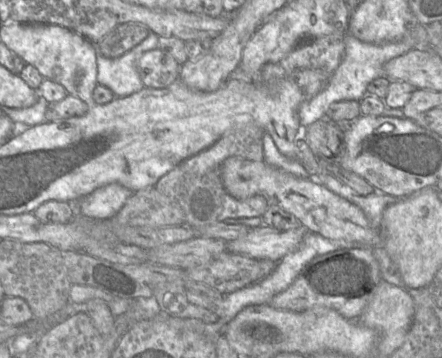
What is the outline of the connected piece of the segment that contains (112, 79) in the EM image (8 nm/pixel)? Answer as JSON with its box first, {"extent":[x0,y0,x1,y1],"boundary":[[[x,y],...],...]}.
{"extent":[97,32,158,97],"boundary":[[[152,32],[138,45],[116,58],[107,58],[97,51],[97,83],[109,88],[115,97],[126,97],[144,88],[138,63],[142,54],[158,46],[158,36]]]}

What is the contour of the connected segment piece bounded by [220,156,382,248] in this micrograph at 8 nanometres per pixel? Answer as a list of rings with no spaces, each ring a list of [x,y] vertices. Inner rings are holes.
[[[232,156],[224,160],[220,175],[225,190],[234,198],[243,200],[263,195],[269,205],[277,205],[293,214],[307,231],[332,240],[345,240],[359,246],[373,248],[381,244],[381,230],[374,229],[364,212],[353,203],[328,190],[325,186],[300,178],[268,165],[265,161],[251,161]]]

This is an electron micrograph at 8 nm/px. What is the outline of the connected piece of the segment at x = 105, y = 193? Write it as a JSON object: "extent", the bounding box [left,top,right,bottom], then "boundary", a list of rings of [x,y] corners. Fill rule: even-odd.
{"extent":[77,183,132,219],"boundary":[[[112,183],[100,187],[77,202],[77,213],[93,219],[111,219],[123,207],[132,192]]]}

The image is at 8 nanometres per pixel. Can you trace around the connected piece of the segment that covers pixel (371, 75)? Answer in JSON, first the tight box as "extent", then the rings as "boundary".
{"extent":[298,25,425,127],"boundary":[[[415,25],[397,42],[381,45],[362,42],[349,32],[344,38],[345,52],[338,68],[331,74],[327,85],[318,94],[304,101],[298,109],[300,125],[307,127],[319,119],[325,118],[331,104],[345,100],[361,101],[367,94],[367,86],[376,78],[385,76],[384,64],[394,57],[401,56],[413,48],[425,43],[424,25]]]}

